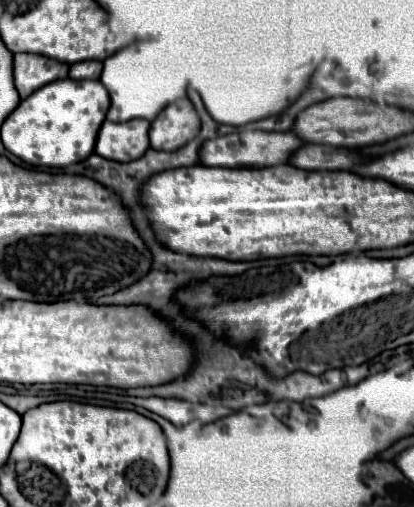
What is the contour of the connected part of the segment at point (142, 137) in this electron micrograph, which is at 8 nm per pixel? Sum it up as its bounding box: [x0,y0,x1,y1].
[95,119,149,163]

